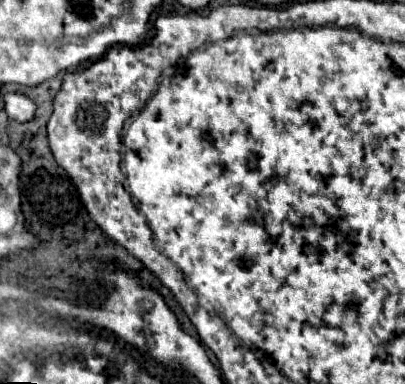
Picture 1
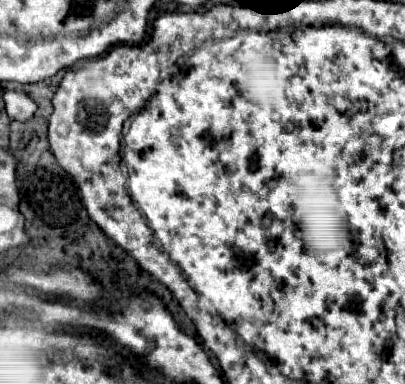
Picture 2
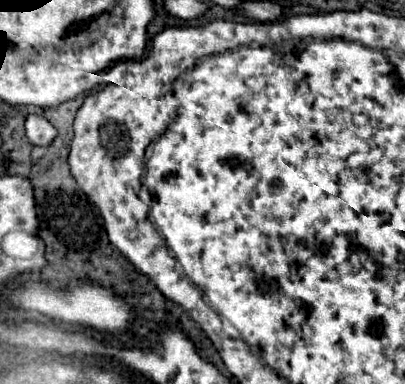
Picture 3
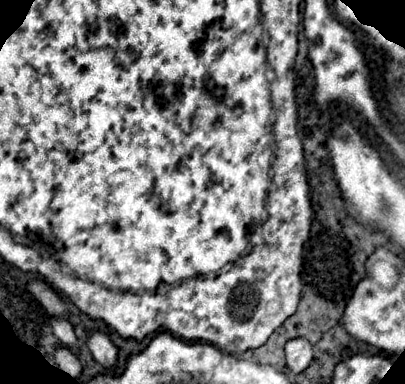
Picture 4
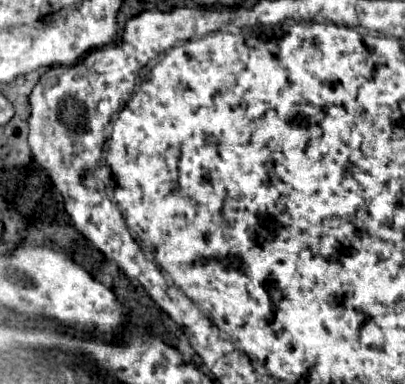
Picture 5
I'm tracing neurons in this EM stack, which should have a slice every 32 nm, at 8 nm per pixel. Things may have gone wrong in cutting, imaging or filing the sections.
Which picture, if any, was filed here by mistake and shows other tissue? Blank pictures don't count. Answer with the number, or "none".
none

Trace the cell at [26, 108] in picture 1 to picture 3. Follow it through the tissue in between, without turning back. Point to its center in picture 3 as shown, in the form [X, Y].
[40, 131]

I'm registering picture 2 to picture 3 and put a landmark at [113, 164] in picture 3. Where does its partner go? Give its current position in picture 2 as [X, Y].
[92, 138]

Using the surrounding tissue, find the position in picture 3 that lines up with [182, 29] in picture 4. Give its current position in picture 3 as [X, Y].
[331, 314]

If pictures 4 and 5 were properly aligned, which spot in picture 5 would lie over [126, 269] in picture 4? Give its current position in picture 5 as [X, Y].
[184, 67]

